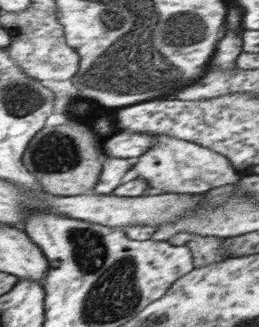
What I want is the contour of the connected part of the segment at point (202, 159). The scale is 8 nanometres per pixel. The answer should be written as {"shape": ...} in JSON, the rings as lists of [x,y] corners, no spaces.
{"shape":[[[154,135],[156,143],[140,158],[135,159],[133,171],[139,179],[147,181],[145,195],[182,194],[205,195],[217,187],[237,184],[241,173],[233,167],[225,155],[191,141],[183,141],[169,135]]]}

